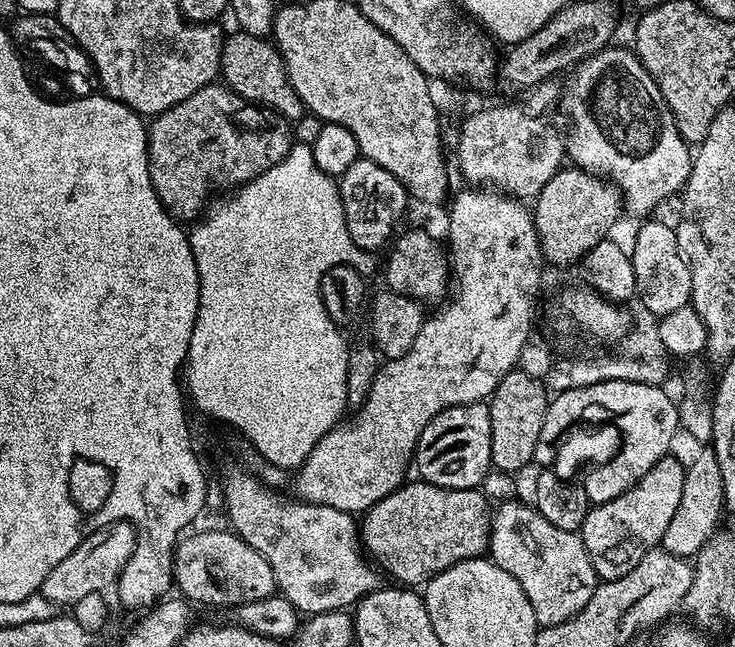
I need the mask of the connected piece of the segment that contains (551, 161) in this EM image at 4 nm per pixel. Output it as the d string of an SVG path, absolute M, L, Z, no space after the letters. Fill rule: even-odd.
M545 82L538 84L525 96L528 97L526 97L521 104L500 104L497 108L480 108L478 110L476 108L471 114L465 116L463 125L460 129L459 144L456 148L456 152L459 152L460 154L460 172L466 179L468 179L467 183L469 185L491 186L493 189L503 190L505 193L511 194L517 198L525 198L524 196L528 196L528 198L535 198L535 196L537 196L537 194L542 190L542 186L546 186L546 182L550 182L550 178L554 178L554 174L560 171L566 160L566 140L563 135L559 136L554 129L544 128L543 116L544 112L550 111L555 104L557 107L558 101L562 96L561 85L559 83L556 85L556 82Z

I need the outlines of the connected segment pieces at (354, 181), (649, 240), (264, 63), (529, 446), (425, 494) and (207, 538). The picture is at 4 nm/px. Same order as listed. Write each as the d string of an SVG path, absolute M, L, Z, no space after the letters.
M363 158L355 160L350 170L346 170L338 177L338 183L342 210L346 214L346 230L350 230L350 238L354 238L359 248L369 250L377 250L376 248L382 247L384 243L387 245L394 236L388 229L389 222L399 221L404 207L410 204L410 197L404 184L388 170L382 170L378 162Z
M649 219L636 232L636 241L630 244L630 255L634 266L636 283L635 299L652 315L659 318L671 314L673 310L682 310L692 299L692 279L688 263L680 253L676 229L671 223Z
M239 30L233 33L233 36L225 35L222 46L220 76L223 83L236 91L243 100L250 100L253 104L278 113L279 116L285 116L290 122L301 120L306 109L290 82L279 48L263 36L251 36Z
M513 370L502 378L490 397L490 454L493 469L500 472L520 472L538 452L538 438L542 434L542 422L550 403L545 385L540 384L528 372Z
M405 482L387 494L386 498L363 513L358 524L360 542L365 553L385 573L388 571L396 579L393 581L404 586L424 586L456 563L483 557L489 551L492 538L493 509L488 508L488 500L480 488L443 488L423 482L415 483Z
M231 530L225 532L196 532L193 536L185 535L177 543L176 551L172 558L172 578L175 587L180 588L179 595L183 599L196 604L245 604L258 602L258 598L266 598L277 591L276 579L270 570L270 562L254 550L244 539Z

